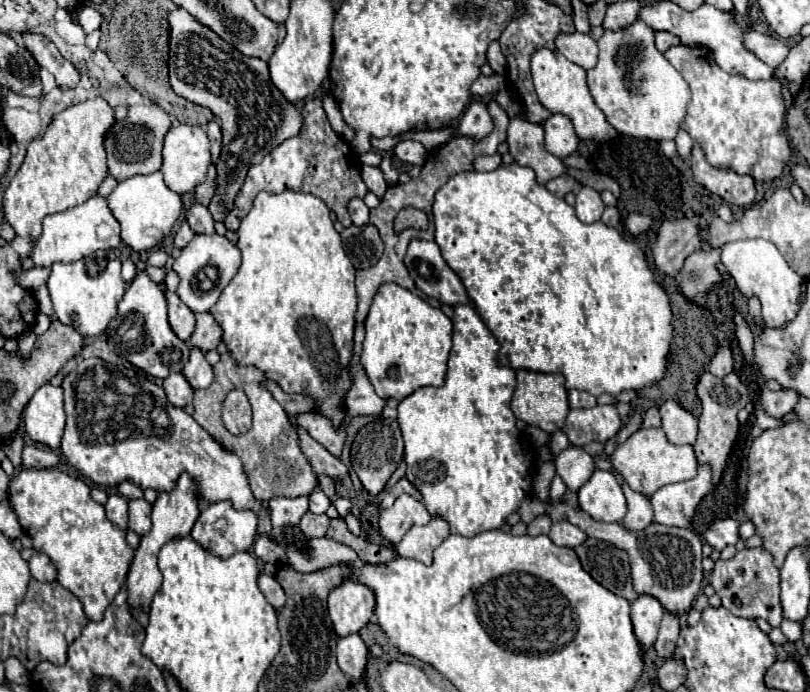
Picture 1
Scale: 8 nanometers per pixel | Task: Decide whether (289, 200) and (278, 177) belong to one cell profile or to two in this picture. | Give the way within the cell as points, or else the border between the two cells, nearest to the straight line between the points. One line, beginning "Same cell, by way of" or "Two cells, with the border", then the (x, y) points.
Two cells, with the border (257, 195), (264, 190), (267, 190), (270, 194), (279, 194), (284, 190), (290, 189), (310, 193), (317, 197)

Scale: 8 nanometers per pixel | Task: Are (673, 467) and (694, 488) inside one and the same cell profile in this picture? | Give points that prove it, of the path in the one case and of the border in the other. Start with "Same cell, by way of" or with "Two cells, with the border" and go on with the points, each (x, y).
Two cells, with the border (650, 498), (657, 489), (665, 485), (688, 481), (695, 477), (698, 473), (699, 465)

